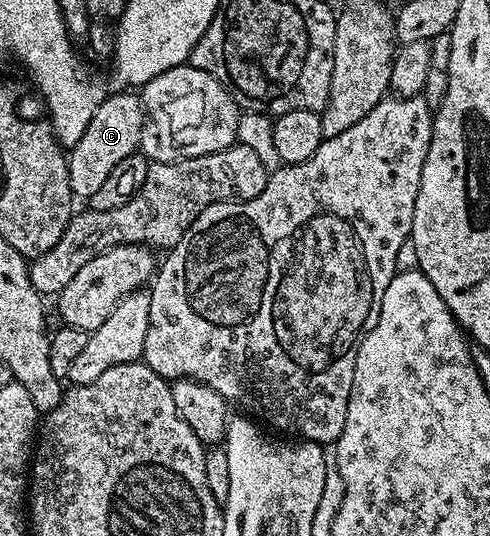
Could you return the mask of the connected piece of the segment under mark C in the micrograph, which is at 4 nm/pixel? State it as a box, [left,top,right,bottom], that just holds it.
[68,90,146,198]

